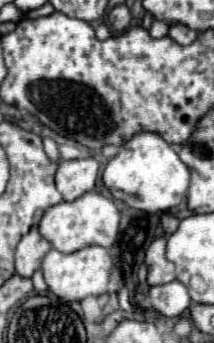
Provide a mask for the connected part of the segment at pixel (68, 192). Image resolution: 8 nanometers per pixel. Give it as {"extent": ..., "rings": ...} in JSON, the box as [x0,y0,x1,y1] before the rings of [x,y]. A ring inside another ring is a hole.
{"extent":[55,157,99,201],"rings":[[[93,157],[61,161],[55,175],[55,185],[65,201],[75,201],[95,187],[97,175],[99,163]]]}

